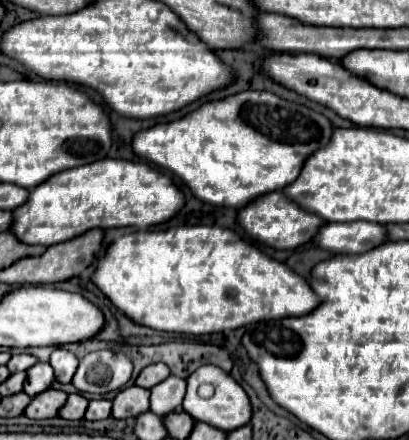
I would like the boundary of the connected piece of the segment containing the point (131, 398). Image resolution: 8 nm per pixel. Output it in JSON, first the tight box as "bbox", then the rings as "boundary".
{"bbox":[113,387,149,419],"boundary":[[[127,387],[117,393],[113,399],[113,417],[115,419],[135,419],[141,413],[149,411],[149,389],[143,387]]]}

